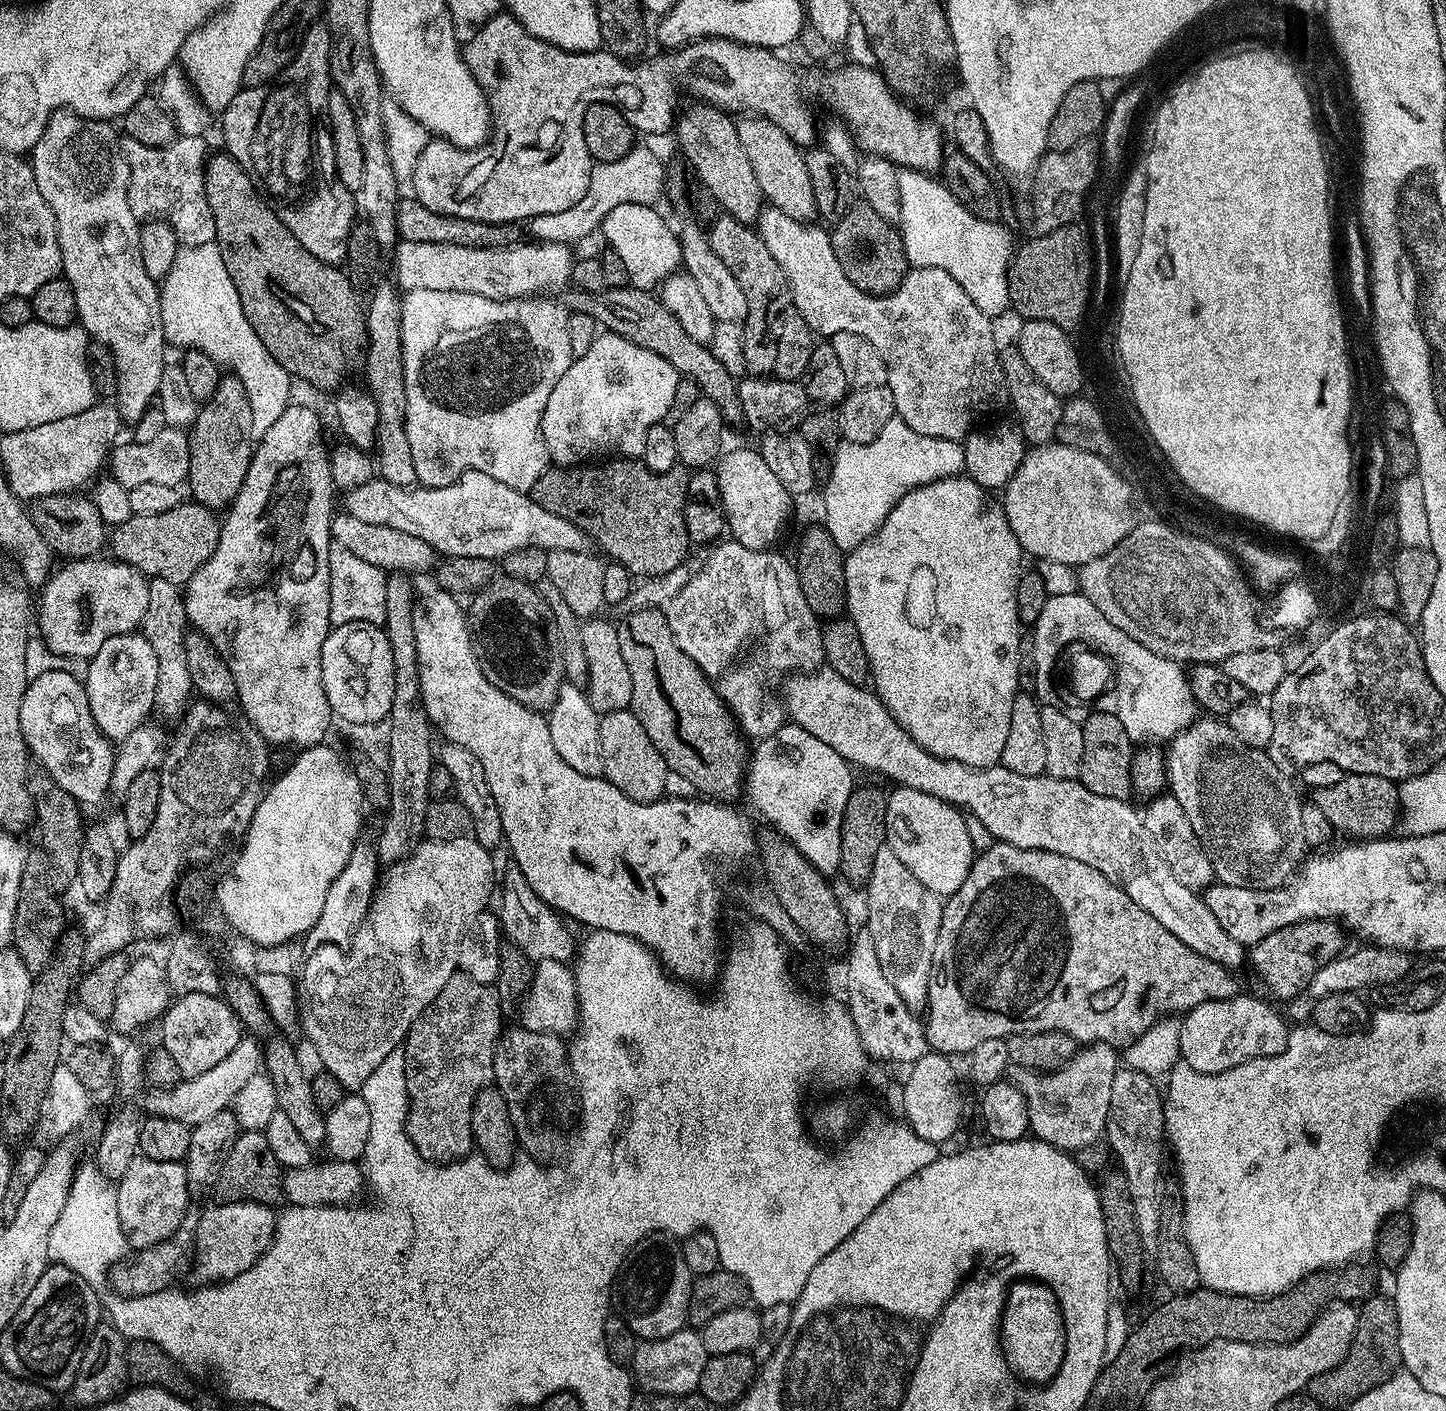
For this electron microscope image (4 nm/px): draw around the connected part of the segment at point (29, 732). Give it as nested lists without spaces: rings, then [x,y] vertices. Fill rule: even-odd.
[[[54,670],[31,677],[26,694],[22,698],[20,725],[24,741],[28,743],[29,753],[34,757],[35,763],[37,760],[40,763],[37,765],[47,772],[50,778],[54,778],[54,782],[58,782],[58,786],[62,786],[66,794],[70,794],[84,806],[100,804],[104,795],[109,795],[110,778],[116,761],[114,744],[104,737],[102,730],[96,725],[84,685],[81,680],[74,678],[74,674]]]

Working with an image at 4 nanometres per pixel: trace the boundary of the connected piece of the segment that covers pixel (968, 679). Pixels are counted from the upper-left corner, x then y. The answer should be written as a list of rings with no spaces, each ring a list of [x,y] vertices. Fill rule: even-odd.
[[[967,475],[948,476],[910,490],[890,510],[886,522],[868,540],[863,540],[857,548],[851,549],[844,557],[846,574],[846,616],[858,630],[862,646],[866,650],[868,671],[874,691],[880,701],[887,706],[890,714],[930,754],[943,760],[962,762],[967,768],[990,768],[999,765],[1002,746],[1006,746],[1006,734],[1010,731],[1010,710],[1018,694],[1018,660],[1020,635],[1014,630],[1016,591],[1022,565],[1022,549],[1003,507],[991,500],[989,493]]]

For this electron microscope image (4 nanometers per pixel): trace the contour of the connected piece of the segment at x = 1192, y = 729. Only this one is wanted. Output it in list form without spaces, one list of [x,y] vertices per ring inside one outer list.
[[[1211,714],[1201,715],[1193,720],[1189,728],[1183,728],[1171,737],[1170,743],[1166,748],[1166,784],[1170,789],[1170,795],[1178,798],[1182,810],[1186,810],[1186,818],[1190,818],[1190,826],[1194,826],[1194,834],[1204,846],[1208,857],[1212,859],[1212,875],[1219,883],[1229,884],[1230,886],[1242,886],[1243,888],[1280,888],[1287,884],[1296,875],[1302,861],[1306,856],[1306,845],[1304,842],[1304,831],[1302,830],[1302,810],[1305,805],[1300,801],[1300,796],[1296,793],[1297,785],[1291,784],[1289,777],[1274,762],[1270,762],[1267,751],[1263,748],[1251,748],[1230,730],[1230,726],[1223,719]]]

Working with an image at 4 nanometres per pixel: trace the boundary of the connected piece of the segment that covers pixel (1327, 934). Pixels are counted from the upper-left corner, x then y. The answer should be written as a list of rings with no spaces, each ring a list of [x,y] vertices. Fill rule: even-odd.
[[[1317,918],[1303,920],[1300,924],[1282,926],[1282,930],[1274,930],[1266,942],[1251,945],[1250,968],[1256,971],[1256,976],[1280,1000],[1292,1000],[1296,995],[1307,989],[1310,978],[1326,962],[1345,951],[1345,929],[1332,918]]]

